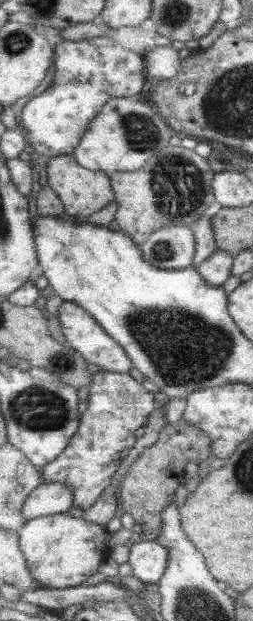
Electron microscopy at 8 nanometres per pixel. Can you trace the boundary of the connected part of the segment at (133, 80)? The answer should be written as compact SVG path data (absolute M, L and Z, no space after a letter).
M98 36L82 41L62 39L55 50L57 50L57 72L55 72L53 84L38 97L26 100L19 106L21 125L26 128L24 134L27 137L29 149L49 157L73 153L89 130L93 119L100 114L107 102L115 98L141 97L143 68L145 68L144 57L117 43L113 37Z

